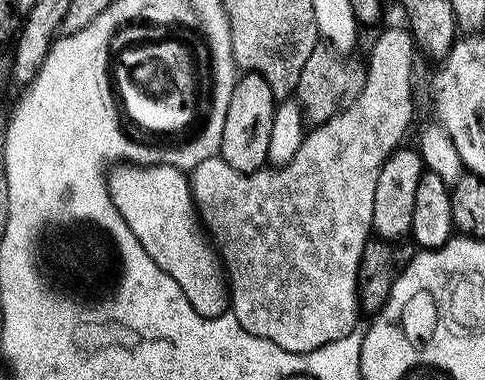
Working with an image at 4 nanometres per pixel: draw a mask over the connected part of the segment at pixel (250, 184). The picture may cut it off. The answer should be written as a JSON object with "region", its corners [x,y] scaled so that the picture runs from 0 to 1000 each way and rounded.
{"region":[[[843,74],[792,79],[773,103],[771,121],[763,129],[763,174],[753,174],[746,237],[738,242],[738,258],[703,297],[695,297],[685,313],[662,321],[652,337],[633,347],[623,366],[621,387],[592,434],[542,439],[524,455],[497,455],[470,439],[460,413],[447,408],[423,418],[421,429],[412,429],[390,458],[392,511],[400,516],[402,553],[470,732],[478,829],[513,879],[528,882],[530,889],[553,892],[604,929],[639,929],[643,921],[732,874],[738,834],[742,837],[738,705],[742,703],[742,671],[751,671],[751,650],[767,624],[767,534],[775,524],[775,471],[784,461],[788,432],[798,424],[814,392],[831,379],[829,358],[843,345],[845,316],[854,308],[854,224],[845,216],[845,200],[854,192],[854,139],[858,142],[858,121]]]}

